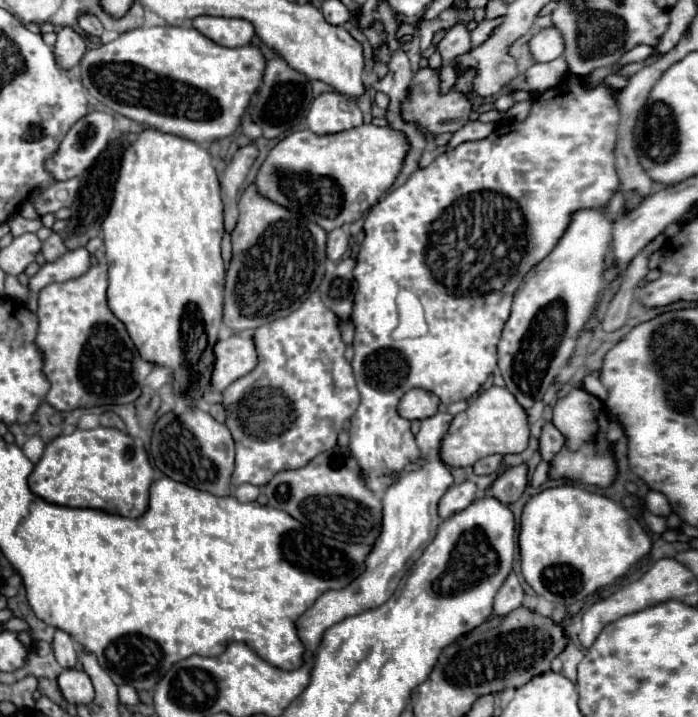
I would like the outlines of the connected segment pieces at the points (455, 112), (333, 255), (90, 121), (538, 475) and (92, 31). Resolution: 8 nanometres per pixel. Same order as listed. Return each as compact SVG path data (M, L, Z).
M425 67L425 69L419 69L411 81L409 97L403 103L403 117L407 121L417 121L423 127L423 131L429 133L431 137L437 137L447 131L455 133L469 121L471 99L473 95L461 95L455 89L451 89L447 95L441 95L439 93L439 71L431 71L429 67Z
M339 227L339 229L329 233L329 237L327 237L327 257L331 261L343 259L347 255L347 247L349 247L349 231L347 231L347 227Z
M105 111L87 113L67 131L67 135L59 143L57 151L49 159L45 159L45 169L49 171L49 175L55 181L67 181L67 179L79 177L93 163L93 159L97 159L97 155L107 147L111 131L113 131L113 115L109 115Z
M541 461L541 463L539 463L539 467L537 467L537 471L535 471L535 475L531 477L531 481L529 481L529 483L531 483L533 487L539 487L539 485L543 485L545 481L549 481L547 471L549 471L549 463Z
M81 15L79 27L85 33L89 33L89 35L95 35L95 37L101 37L103 35L103 25L101 25L101 21L95 15Z

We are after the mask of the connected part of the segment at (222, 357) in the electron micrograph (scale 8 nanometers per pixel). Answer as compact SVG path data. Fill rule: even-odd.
M241 333L217 341L213 353L215 353L215 365L211 375L211 387L217 391L227 389L233 381L247 375L257 365L257 351L253 339L243 337Z

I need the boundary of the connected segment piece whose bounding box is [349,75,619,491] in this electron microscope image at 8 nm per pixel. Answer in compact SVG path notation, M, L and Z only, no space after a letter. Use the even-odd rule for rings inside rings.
M567 75L563 85L559 85L557 89L553 87L553 89L539 95L539 99L531 107L529 117L523 123L511 123L503 129L497 129L495 133L491 133L489 137L485 137L481 141L469 141L469 143L461 143L455 149L447 149L429 167L417 169L407 179L405 185L393 189L391 193L387 193L385 199L381 199L377 205L373 205L369 209L367 219L365 219L365 239L361 243L361 251L357 255L357 267L353 271L355 281L357 281L357 293L355 293L355 299L353 299L353 313L351 313L351 321L355 325L355 337L353 337L355 355L353 355L351 365L353 365L357 389L361 393L361 405L357 407L355 415L351 417L349 449L351 449L353 457L359 461L363 475L365 475L365 481L373 491L387 489L393 483L391 475L395 475L395 473L401 475L407 463L413 463L421 457L421 451L419 451L415 437L409 429L409 421L397 415L399 399L413 387L427 389L427 391L434 393L444 405L461 401L461 399L469 399L471 395L475 395L481 389L481 385L487 381L487 377L493 373L493 369L497 367L497 343L499 343L503 325L509 319L513 293L521 285L523 275L533 265L537 265L541 259L545 259L545 255L549 255L549 251L553 251L553 247L557 245L561 235L567 231L575 211L579 211L579 209L605 211L607 209L613 193L619 189L619 177L617 177L617 171L615 171L615 153L613 153L615 139L617 139L617 123L619 123L619 109L617 109L615 91L611 91L605 85L583 87L579 77ZM401 285L403 285L403 289L413 291L419 297L419 301L423 303L425 319L427 319L427 325L429 325L429 331L423 337L401 339L401 341L395 341L391 337L393 329L397 327L395 297L397 297Z

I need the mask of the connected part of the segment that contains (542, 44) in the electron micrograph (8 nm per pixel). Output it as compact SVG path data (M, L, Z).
M547 27L539 31L531 41L529 41L533 59L543 63L543 61L553 61L563 55L565 45L563 45L563 35L557 31L557 27Z

